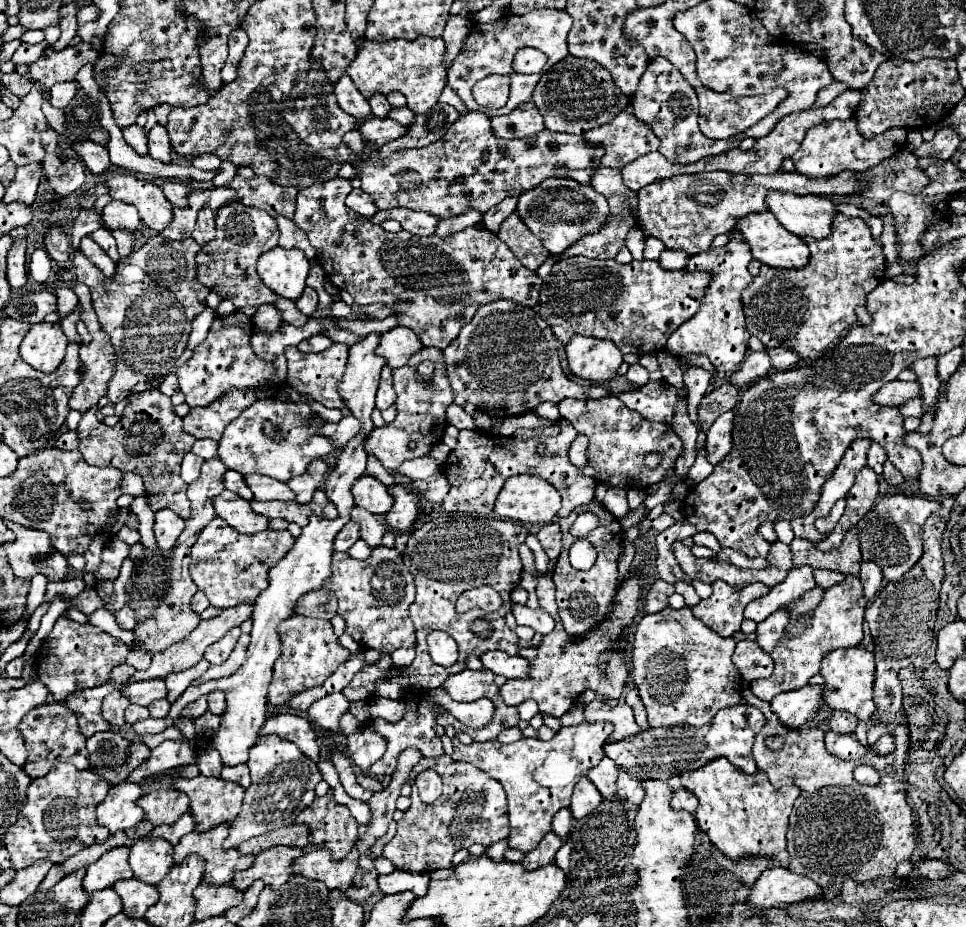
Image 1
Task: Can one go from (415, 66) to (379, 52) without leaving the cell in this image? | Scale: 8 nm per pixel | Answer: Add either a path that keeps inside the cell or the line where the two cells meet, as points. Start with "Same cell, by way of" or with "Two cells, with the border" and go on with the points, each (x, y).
Same cell, by way of (387, 67)

